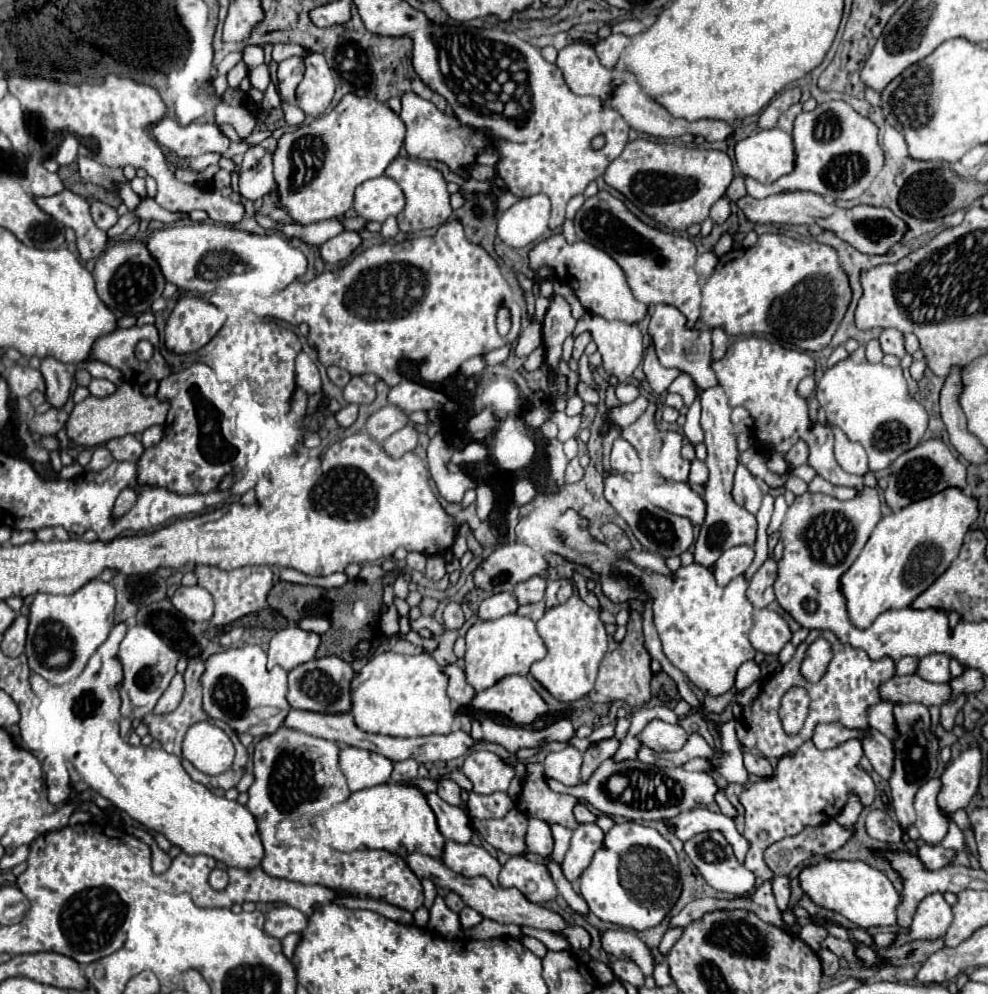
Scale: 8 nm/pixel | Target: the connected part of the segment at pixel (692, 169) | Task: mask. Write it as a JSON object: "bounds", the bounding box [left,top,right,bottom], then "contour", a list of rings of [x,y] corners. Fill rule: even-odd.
{"bounds":[605,139,733,231],"contour":[[[647,139],[629,141],[623,153],[605,171],[605,183],[609,187],[623,193],[645,215],[653,217],[657,223],[665,225],[667,229],[675,229],[675,231],[683,231],[693,223],[703,223],[709,217],[709,209],[713,207],[713,203],[717,203],[725,195],[731,181],[733,181],[733,163],[727,153],[715,149],[701,151],[695,146],[657,143],[647,141]]]}

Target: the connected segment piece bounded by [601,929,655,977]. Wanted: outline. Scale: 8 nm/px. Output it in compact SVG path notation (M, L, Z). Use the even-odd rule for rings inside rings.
M603 931L601 933L601 943L603 949L607 953L611 953L617 959L631 959L635 961L645 977L651 976L653 967L655 967L655 959L651 949L631 931Z

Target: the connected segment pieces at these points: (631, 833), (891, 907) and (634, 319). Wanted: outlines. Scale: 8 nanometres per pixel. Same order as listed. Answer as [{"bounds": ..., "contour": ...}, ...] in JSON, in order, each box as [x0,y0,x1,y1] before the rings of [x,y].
[{"bounds":[579,821,681,931],"contour":[[[635,821],[617,823],[605,833],[603,847],[597,849],[591,865],[581,873],[579,883],[581,897],[593,915],[635,931],[657,927],[681,895],[675,849],[655,829]]]},{"bounds":[799,859,899,929],"contour":[[[821,859],[799,873],[799,885],[803,893],[819,907],[841,913],[861,929],[895,925],[895,909],[899,905],[899,893],[885,873],[867,865],[865,861],[835,861]]]},{"bounds":[529,233,647,323],"contour":[[[555,233],[549,239],[531,247],[529,267],[533,271],[539,271],[541,267],[551,267],[555,271],[555,277],[559,277],[561,283],[567,283],[573,289],[583,309],[591,315],[601,315],[603,319],[619,319],[625,323],[639,323],[647,315],[647,305],[633,297],[619,263],[591,243],[567,243],[563,233]]]}]

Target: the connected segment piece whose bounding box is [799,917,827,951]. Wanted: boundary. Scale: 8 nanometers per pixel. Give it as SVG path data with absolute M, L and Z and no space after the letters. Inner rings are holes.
M815 917L815 923L813 923L813 925L805 925L805 927L801 929L801 933L799 933L799 937L801 937L813 951L819 951L819 943L827 937L827 933L825 933L825 929L823 929L821 923L823 923L823 921L821 921L819 917Z

